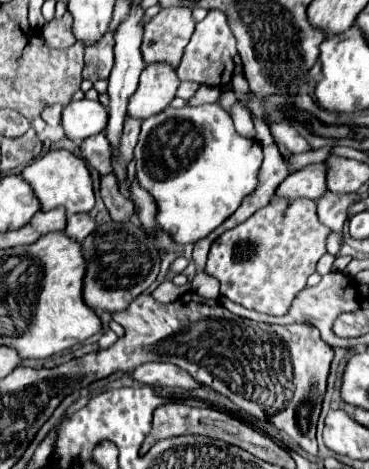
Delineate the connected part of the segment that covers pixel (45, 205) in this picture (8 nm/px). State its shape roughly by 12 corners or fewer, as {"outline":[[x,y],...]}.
{"outline":[[65,149],[23,169],[43,211],[95,205],[87,163]]}

